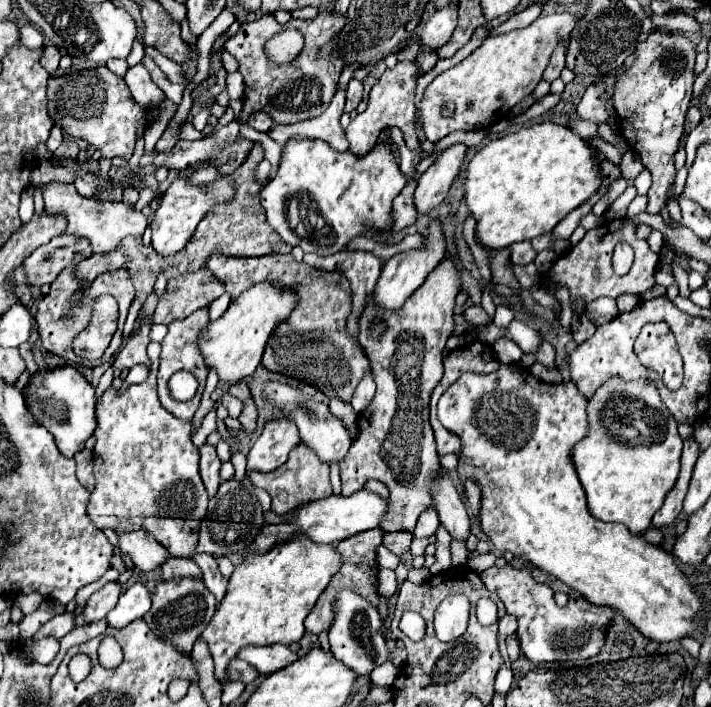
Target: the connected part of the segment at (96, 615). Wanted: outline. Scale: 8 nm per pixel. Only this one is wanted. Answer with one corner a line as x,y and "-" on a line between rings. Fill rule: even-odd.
107,582
101,590
91,594
91,598
85,604
83,620
85,622
97,622
107,616
107,612
117,604
117,598
121,594
121,586
117,582

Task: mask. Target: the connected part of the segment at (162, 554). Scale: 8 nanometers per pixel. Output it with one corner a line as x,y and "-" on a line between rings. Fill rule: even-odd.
143,530
121,532
119,548
121,548
121,552
129,554
133,564
143,572
153,572
171,558
167,549
159,544
151,534
143,532

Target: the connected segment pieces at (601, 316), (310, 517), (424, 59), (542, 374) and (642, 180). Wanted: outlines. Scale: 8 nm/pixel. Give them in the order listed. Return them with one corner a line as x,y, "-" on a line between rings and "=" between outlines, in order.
597,298
589,304
589,320
597,326
611,322
617,314
617,304
611,298
=
359,490
351,496
329,496
323,500
315,500
309,502
307,506
303,506
295,520
289,524
265,524
263,532
255,538
255,548
251,548
251,552
261,552
261,550
269,550
273,544
287,540
291,534
295,532
305,532
311,540
319,542
319,544
335,544
341,542
349,536
355,536
359,532
365,530
373,530
379,526
381,518
387,514
387,506
389,500
381,498
375,492
367,492
367,490
=
421,46
421,50
419,50
419,56
417,56
417,68
419,68
419,76
421,74
425,74
425,72
429,72
433,66
435,66
435,62
437,62
437,52
435,52
435,48
429,48
429,46
=
535,362
535,364
529,368
529,372
535,372
535,374
537,374
537,378
539,378
539,380
543,380
543,382
561,382
561,374
559,374
559,370
557,370
557,368
549,370
549,368
541,366
539,362
=
647,168
633,180
633,186
637,188
637,194
639,194
639,196
643,196
643,194
649,190
649,186
651,186
651,174
649,174

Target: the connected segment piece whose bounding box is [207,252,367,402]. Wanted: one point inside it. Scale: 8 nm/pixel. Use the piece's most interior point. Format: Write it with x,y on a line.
313,347

